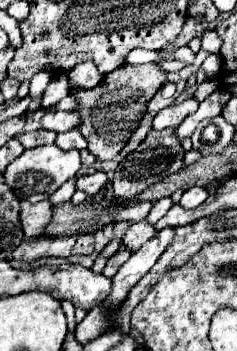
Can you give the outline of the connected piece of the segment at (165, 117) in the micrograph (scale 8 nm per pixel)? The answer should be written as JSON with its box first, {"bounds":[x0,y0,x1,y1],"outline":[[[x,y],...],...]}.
{"bounds":[153,98,197,130],"outline":[[[189,98],[185,102],[179,102],[179,104],[173,104],[173,106],[167,106],[163,108],[155,120],[153,120],[153,130],[163,130],[163,128],[177,128],[177,124],[181,124],[181,120],[195,112],[197,110],[197,100],[195,98]]]}

